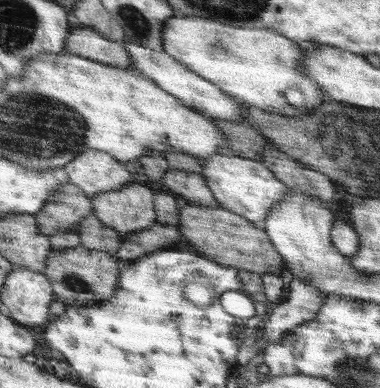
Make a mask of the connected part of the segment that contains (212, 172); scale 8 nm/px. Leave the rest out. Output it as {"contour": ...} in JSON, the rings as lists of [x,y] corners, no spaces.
{"contour":[[[221,152],[200,161],[200,166],[202,166],[201,175],[206,178],[206,184],[212,190],[218,205],[257,225],[270,216],[274,207],[287,193],[287,185],[278,180],[272,170],[258,160]]]}

